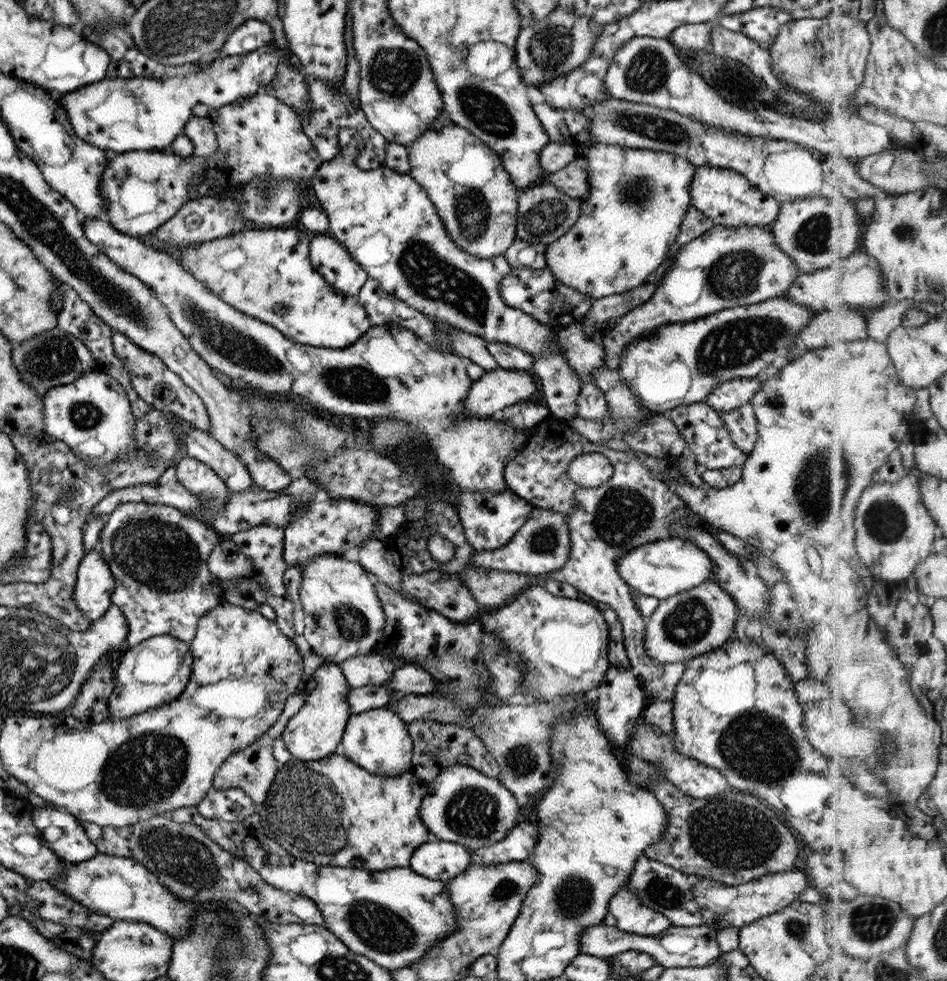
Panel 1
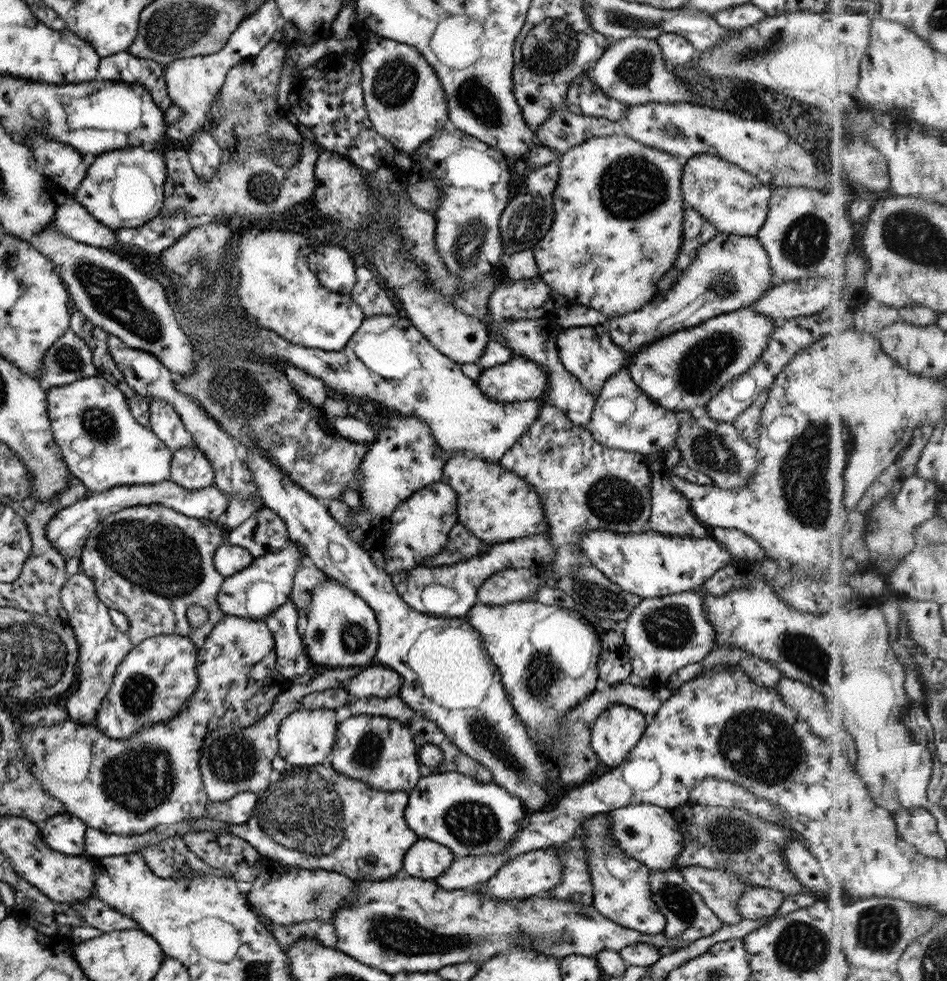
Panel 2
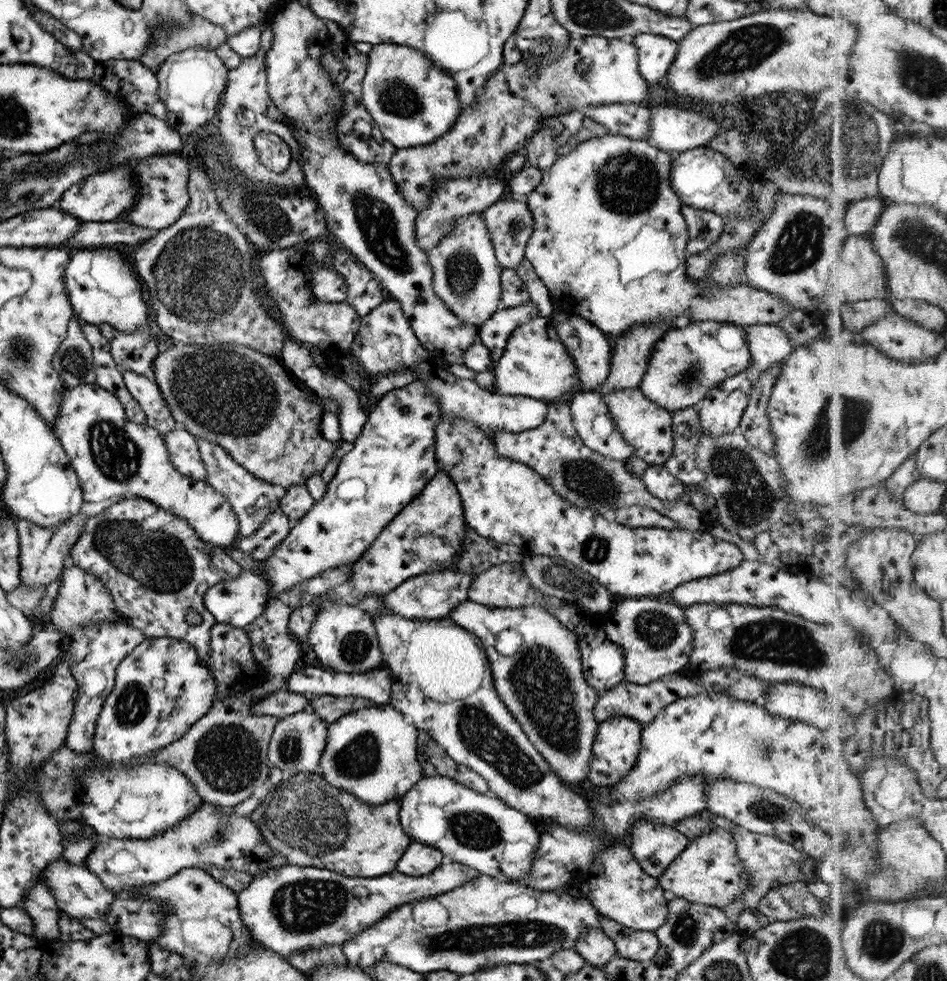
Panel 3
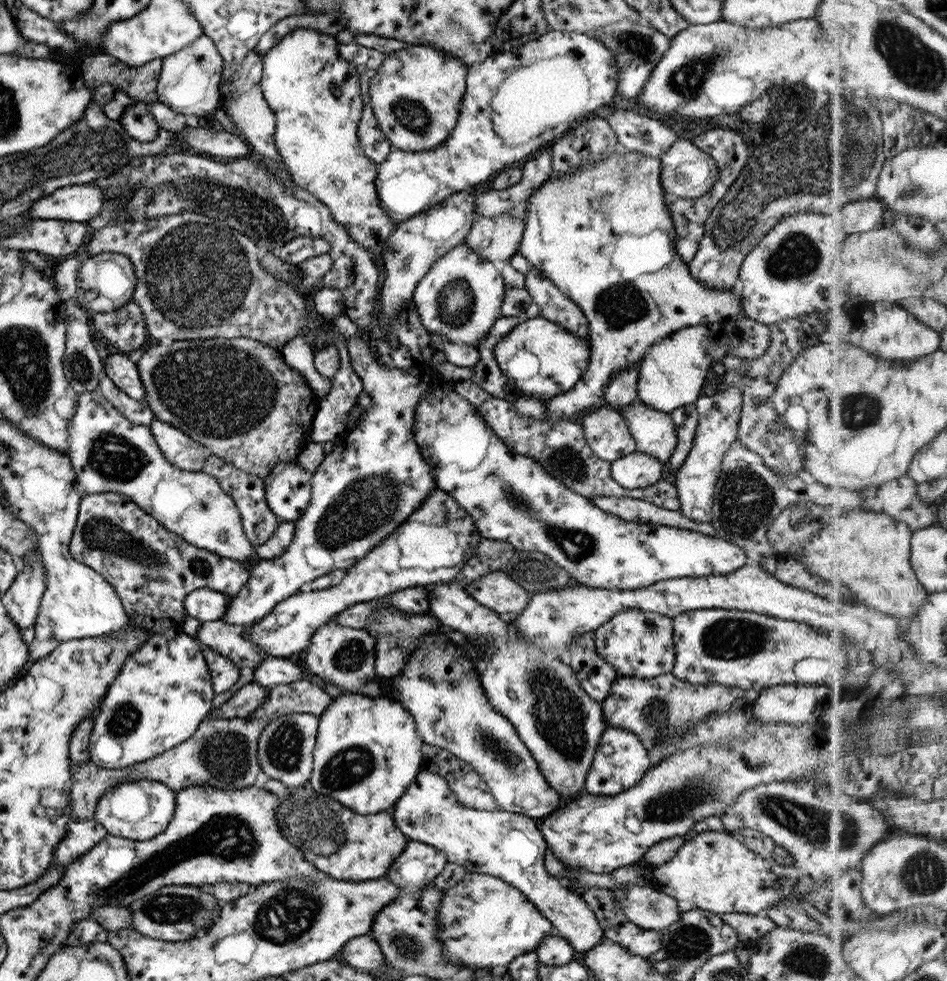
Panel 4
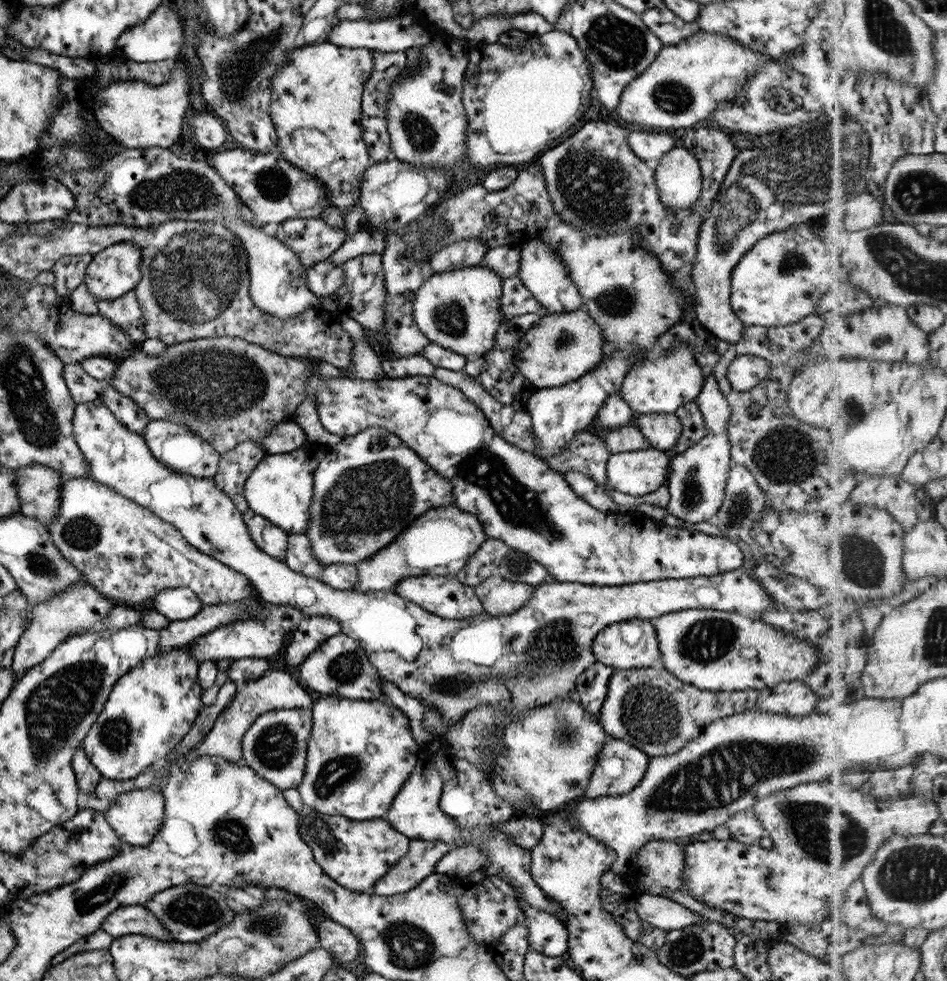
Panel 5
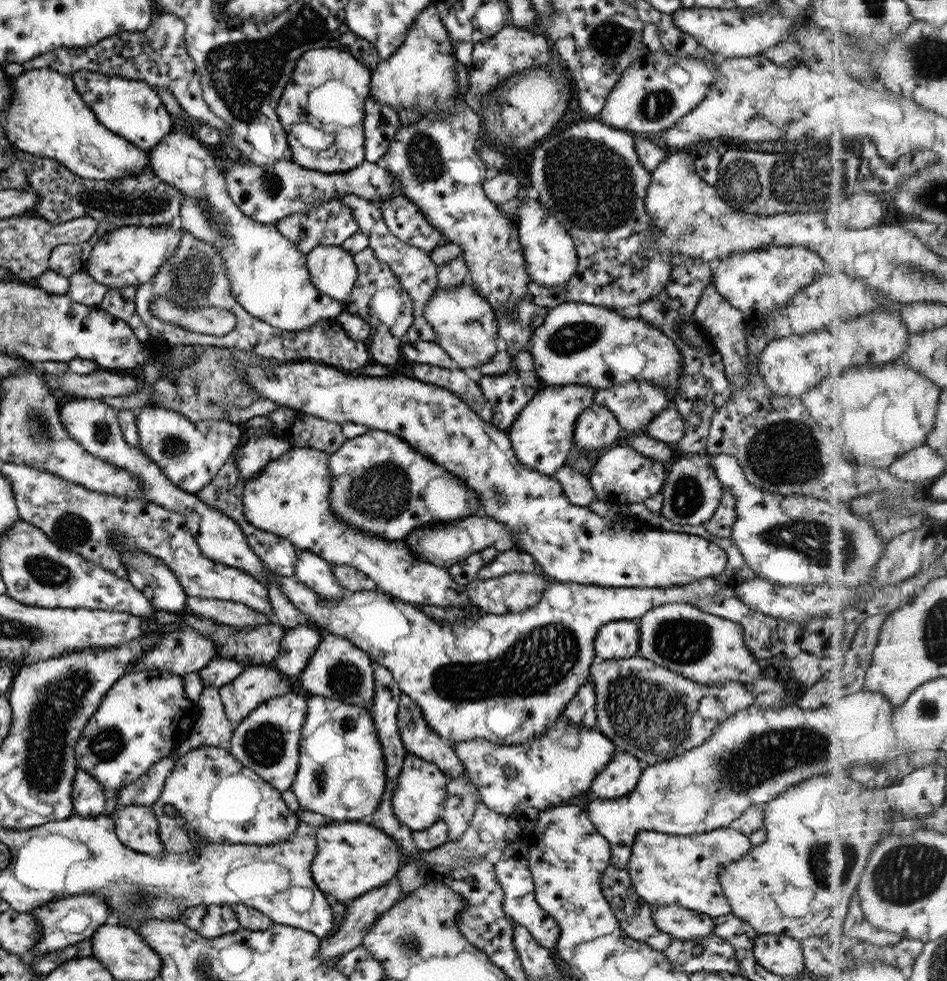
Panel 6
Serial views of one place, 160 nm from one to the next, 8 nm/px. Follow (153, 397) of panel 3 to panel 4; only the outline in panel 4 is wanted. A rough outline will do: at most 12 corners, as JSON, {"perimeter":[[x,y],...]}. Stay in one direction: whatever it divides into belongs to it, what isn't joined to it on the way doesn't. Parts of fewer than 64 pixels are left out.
{"perimeter":[[108,355],[102,372],[129,398],[144,402],[134,357]]}

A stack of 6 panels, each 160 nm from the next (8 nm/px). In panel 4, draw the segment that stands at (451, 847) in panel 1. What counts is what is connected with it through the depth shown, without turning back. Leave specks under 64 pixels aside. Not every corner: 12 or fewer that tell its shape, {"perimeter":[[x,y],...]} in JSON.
{"perimeter":[[408,841],[384,876],[403,892],[429,885],[444,852]]}

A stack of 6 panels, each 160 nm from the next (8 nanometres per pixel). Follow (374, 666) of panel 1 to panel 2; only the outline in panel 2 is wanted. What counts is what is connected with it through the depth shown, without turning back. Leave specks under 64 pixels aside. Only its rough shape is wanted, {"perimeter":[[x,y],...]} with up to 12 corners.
{"perimeter":[[345,672],[291,684],[247,728],[213,728],[200,744],[208,800],[262,793],[281,720]]}

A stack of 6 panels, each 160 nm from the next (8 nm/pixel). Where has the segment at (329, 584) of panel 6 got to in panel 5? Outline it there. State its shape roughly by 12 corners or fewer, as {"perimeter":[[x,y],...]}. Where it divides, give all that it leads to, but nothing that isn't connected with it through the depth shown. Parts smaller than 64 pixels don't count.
{"perimeter":[[290,532],[285,563],[293,572],[319,578],[322,564],[304,533]]}

